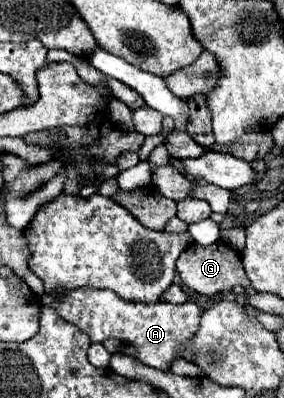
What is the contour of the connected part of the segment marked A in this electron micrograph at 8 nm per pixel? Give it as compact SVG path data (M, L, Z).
M90 287L74 289L60 299L52 295L42 295L40 307L52 307L64 321L76 325L82 333L86 333L92 343L103 343L106 337L116 337L122 343L132 345L136 349L136 359L142 365L160 371L170 371L172 363L182 357L182 351L188 345L188 341L192 341L202 315L200 307L190 301L182 305L172 305L164 301L156 301L154 305L128 303L112 291Z

